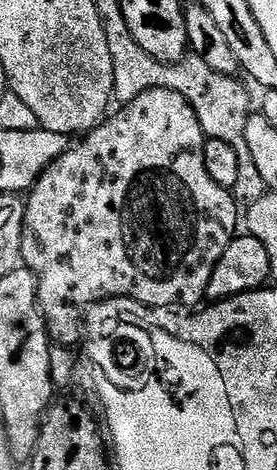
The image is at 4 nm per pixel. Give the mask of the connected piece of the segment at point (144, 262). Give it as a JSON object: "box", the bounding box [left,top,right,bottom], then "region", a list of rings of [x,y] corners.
{"box":[21,88,239,345],"region":[[[155,88],[139,94],[139,98],[135,98],[130,104],[118,107],[116,110],[117,113],[114,111],[93,131],[84,133],[83,138],[70,146],[58,160],[51,162],[51,166],[43,170],[43,174],[29,189],[25,200],[21,264],[35,274],[37,302],[42,316],[45,317],[50,337],[58,345],[76,345],[77,308],[97,304],[100,300],[111,299],[112,301],[114,298],[137,300],[141,304],[146,304],[148,308],[200,305],[206,299],[205,291],[211,282],[211,274],[219,258],[223,258],[223,250],[227,250],[227,246],[239,232],[237,228],[239,205],[234,200],[230,189],[219,186],[219,182],[211,182],[211,174],[207,174],[207,166],[203,162],[203,150],[207,137],[205,131],[199,126],[199,118],[195,110],[189,105],[187,98],[183,98],[183,94],[175,90]]]}

